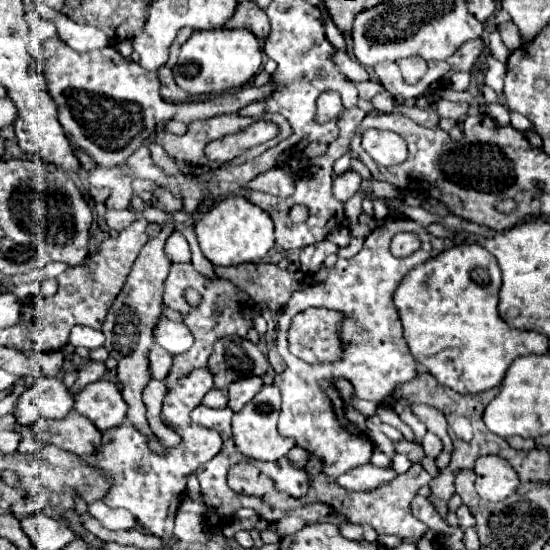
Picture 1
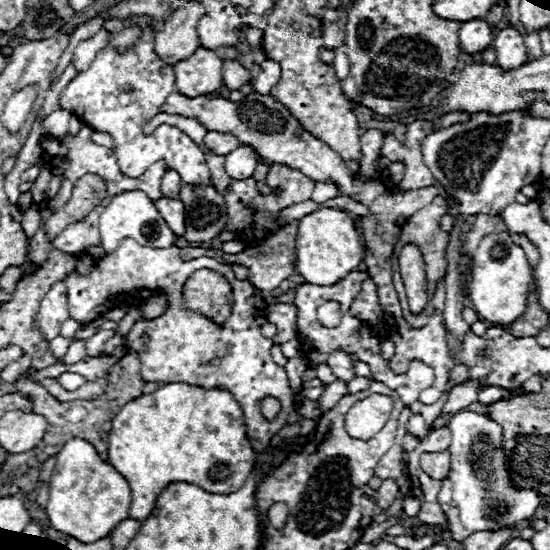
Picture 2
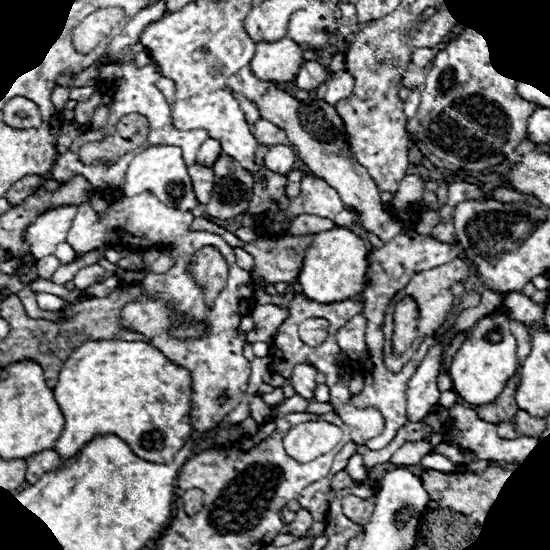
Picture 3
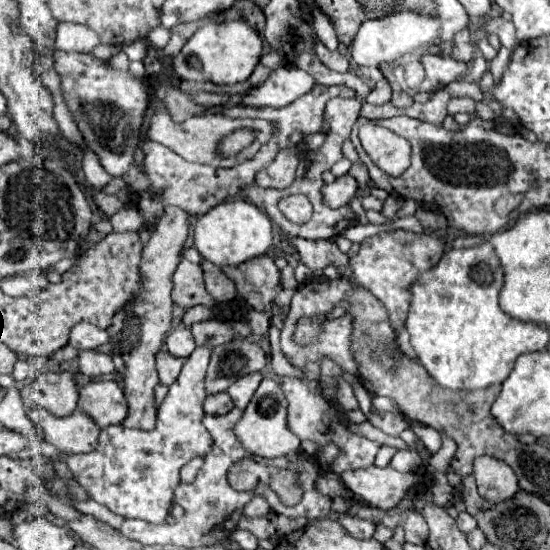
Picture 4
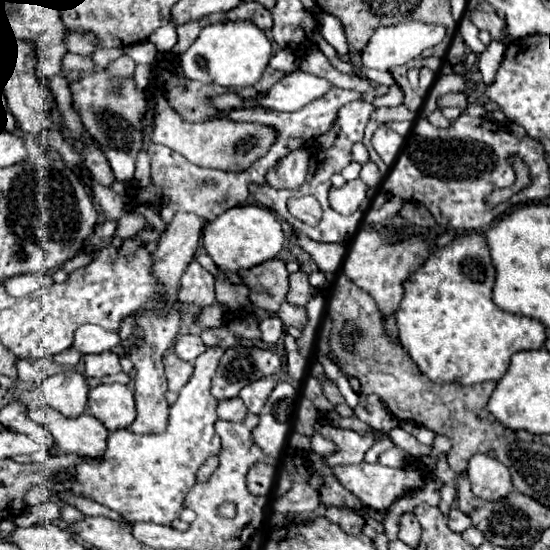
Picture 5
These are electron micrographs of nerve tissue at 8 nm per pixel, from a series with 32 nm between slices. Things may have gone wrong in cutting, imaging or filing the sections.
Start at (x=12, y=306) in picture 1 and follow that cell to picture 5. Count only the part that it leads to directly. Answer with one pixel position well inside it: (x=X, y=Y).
(x=18, y=286)

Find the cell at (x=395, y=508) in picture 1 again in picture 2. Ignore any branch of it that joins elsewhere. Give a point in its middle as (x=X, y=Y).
(x=12, y=325)

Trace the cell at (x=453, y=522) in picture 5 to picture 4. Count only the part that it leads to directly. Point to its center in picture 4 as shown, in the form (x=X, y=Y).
(x=466, y=523)

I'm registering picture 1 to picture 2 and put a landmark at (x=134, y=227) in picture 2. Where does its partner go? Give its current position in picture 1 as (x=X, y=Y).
(x=267, y=424)

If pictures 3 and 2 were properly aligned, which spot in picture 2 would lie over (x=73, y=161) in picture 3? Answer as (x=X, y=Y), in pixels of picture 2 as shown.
(x=45, y=241)

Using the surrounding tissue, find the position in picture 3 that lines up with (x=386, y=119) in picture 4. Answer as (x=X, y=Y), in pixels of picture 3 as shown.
(x=333, y=457)

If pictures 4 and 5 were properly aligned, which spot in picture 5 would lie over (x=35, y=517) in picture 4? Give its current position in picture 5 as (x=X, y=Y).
(x=43, y=520)

